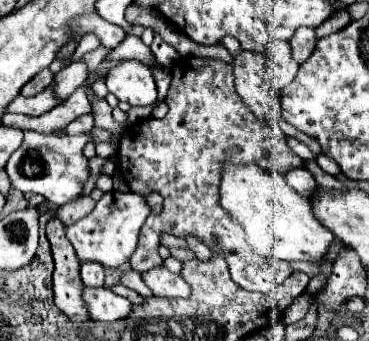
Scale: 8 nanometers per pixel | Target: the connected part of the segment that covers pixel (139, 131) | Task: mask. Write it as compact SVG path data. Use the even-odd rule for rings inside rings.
M178 58L172 66L172 84L166 104L168 114L162 120L146 118L126 128L120 138L116 164L130 192L140 196L158 192L164 198L162 212L152 212L140 228L140 240L130 258L130 268L144 274L164 264L158 254L162 234L178 238L194 236L208 248L216 246L224 254L232 280L238 286L252 292L272 292L294 274L294 268L286 262L266 260L262 256L254 258L244 228L234 222L220 204L222 166L228 162L250 162L270 174L284 176L292 168L304 168L306 162L288 148L280 128L278 132L264 132L266 124L260 124L236 96L232 66L218 58Z

